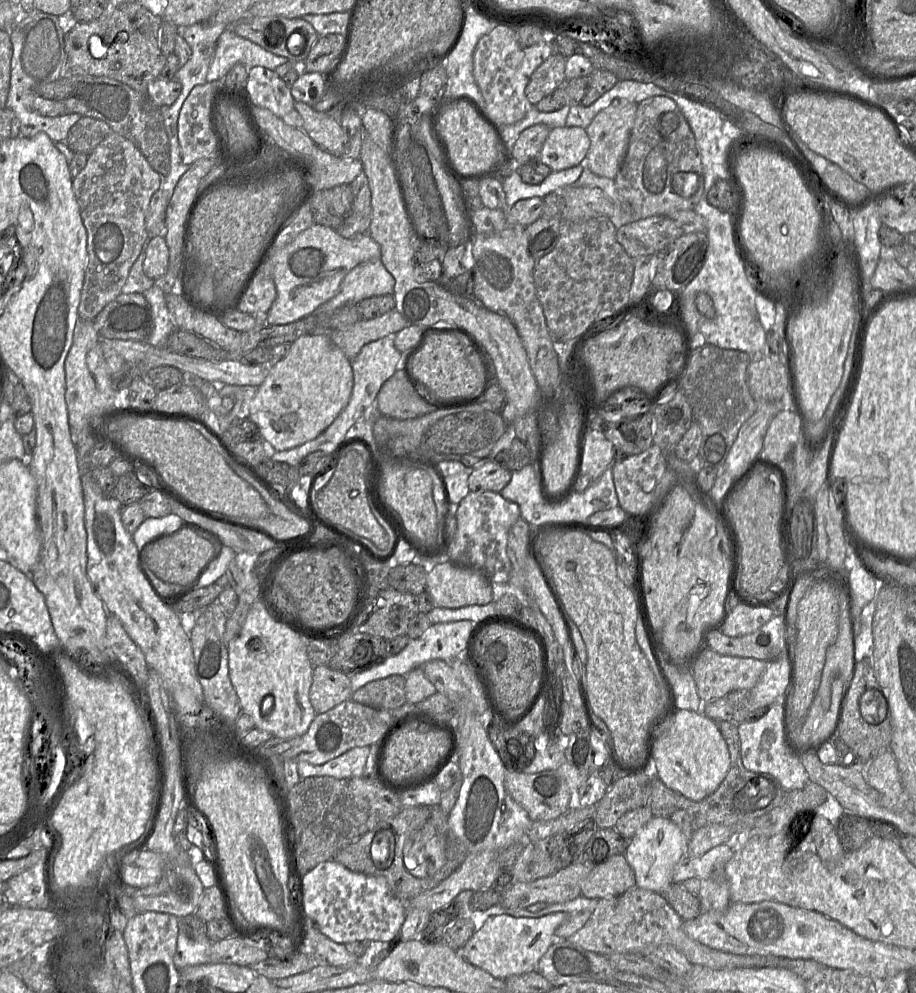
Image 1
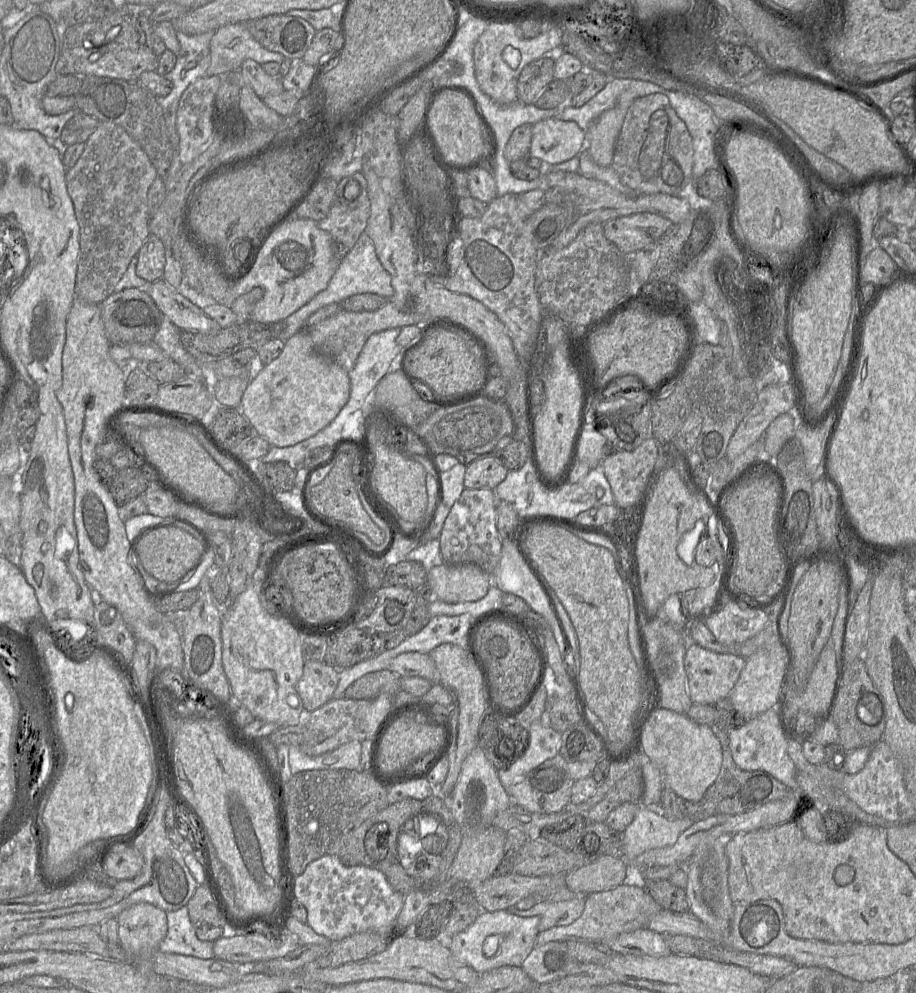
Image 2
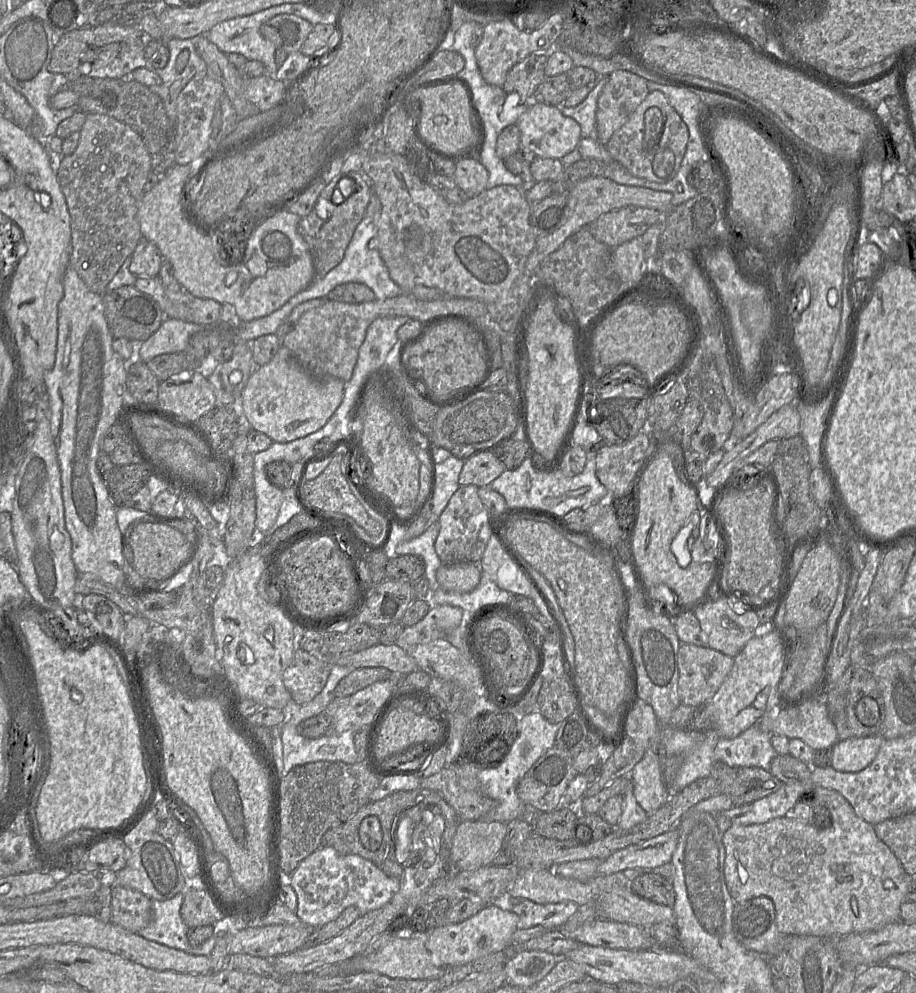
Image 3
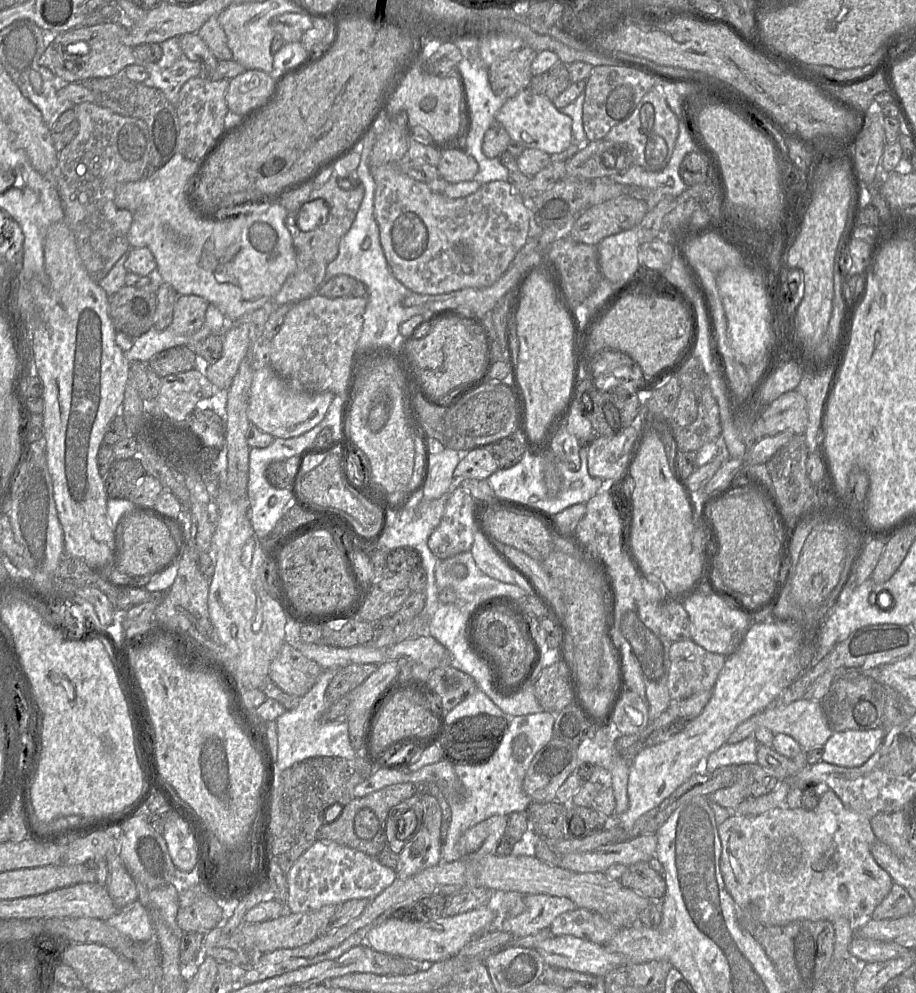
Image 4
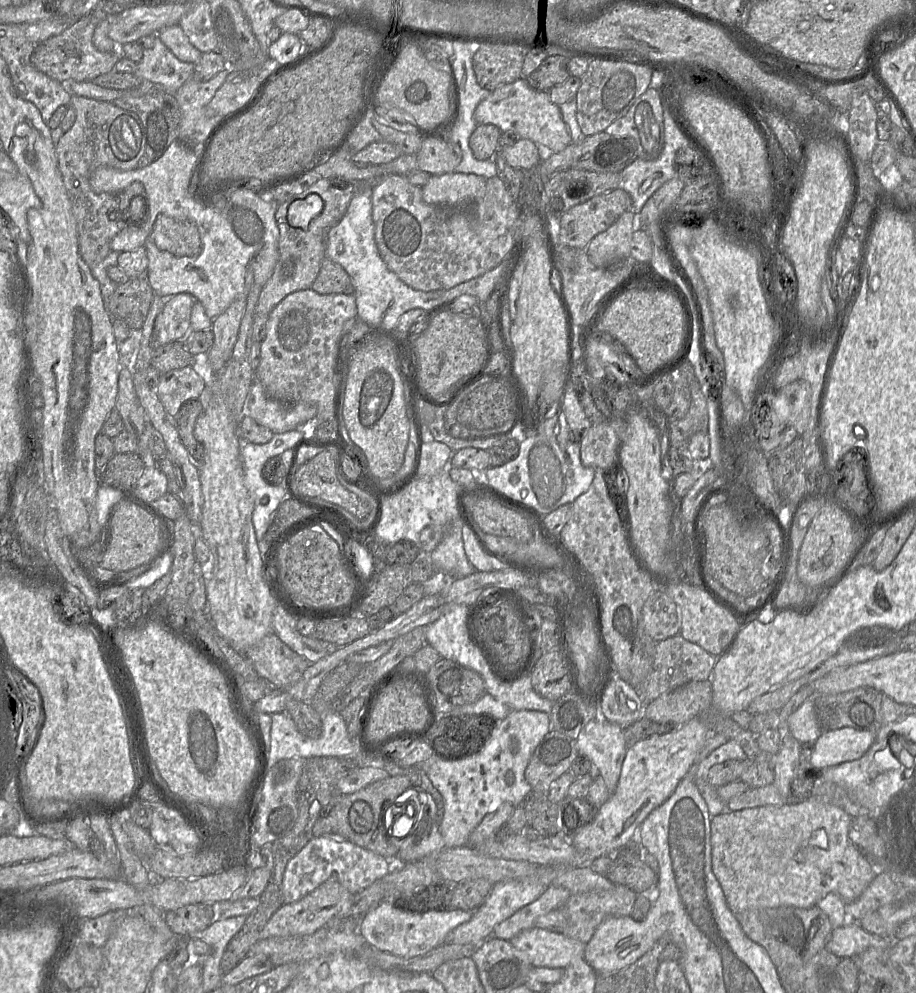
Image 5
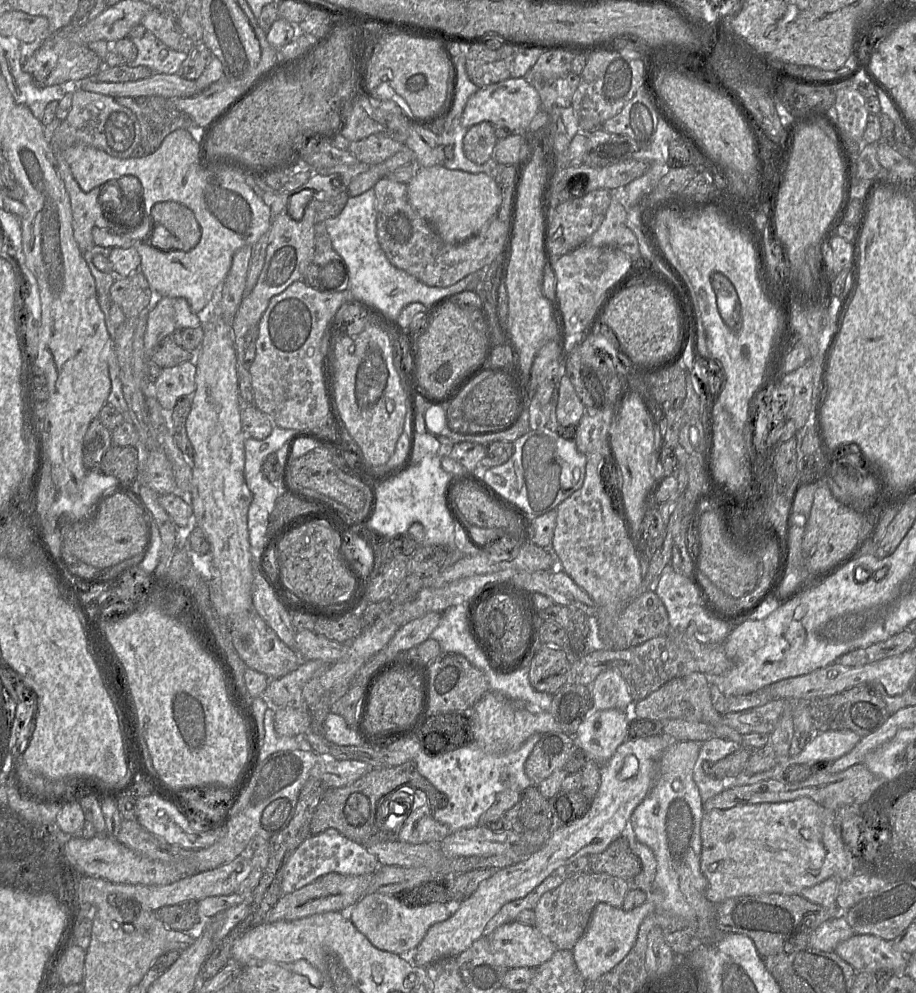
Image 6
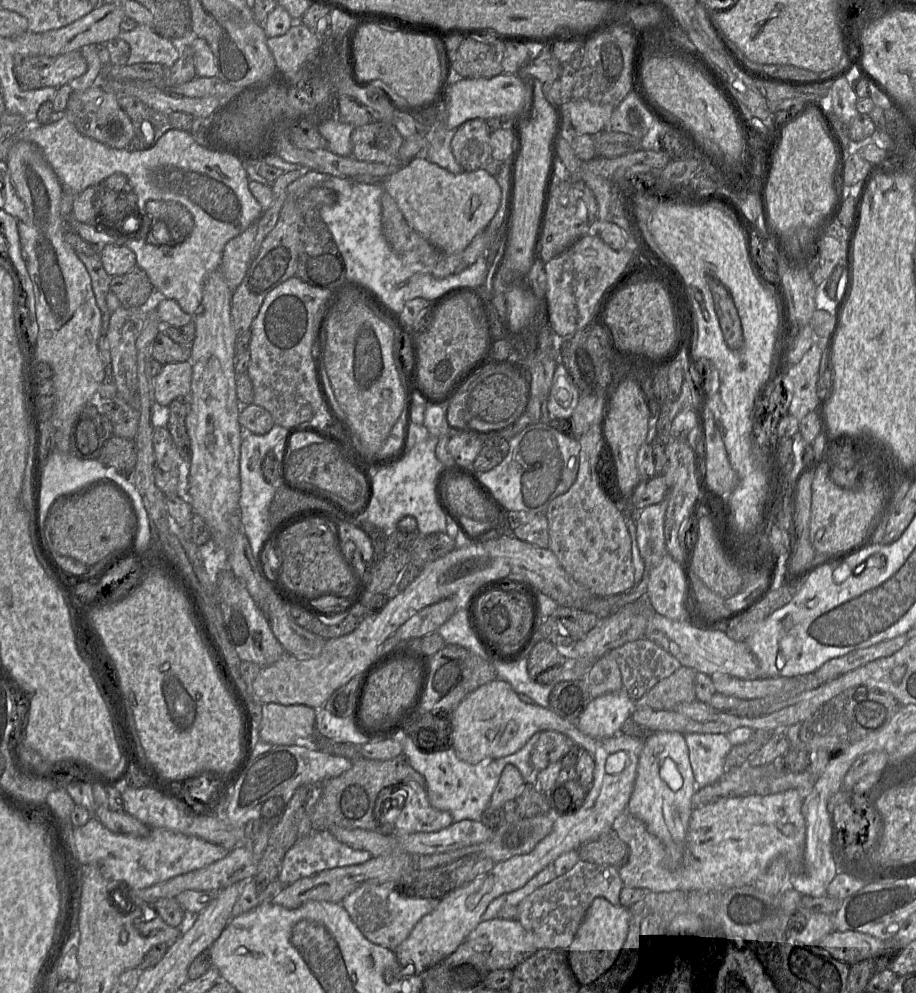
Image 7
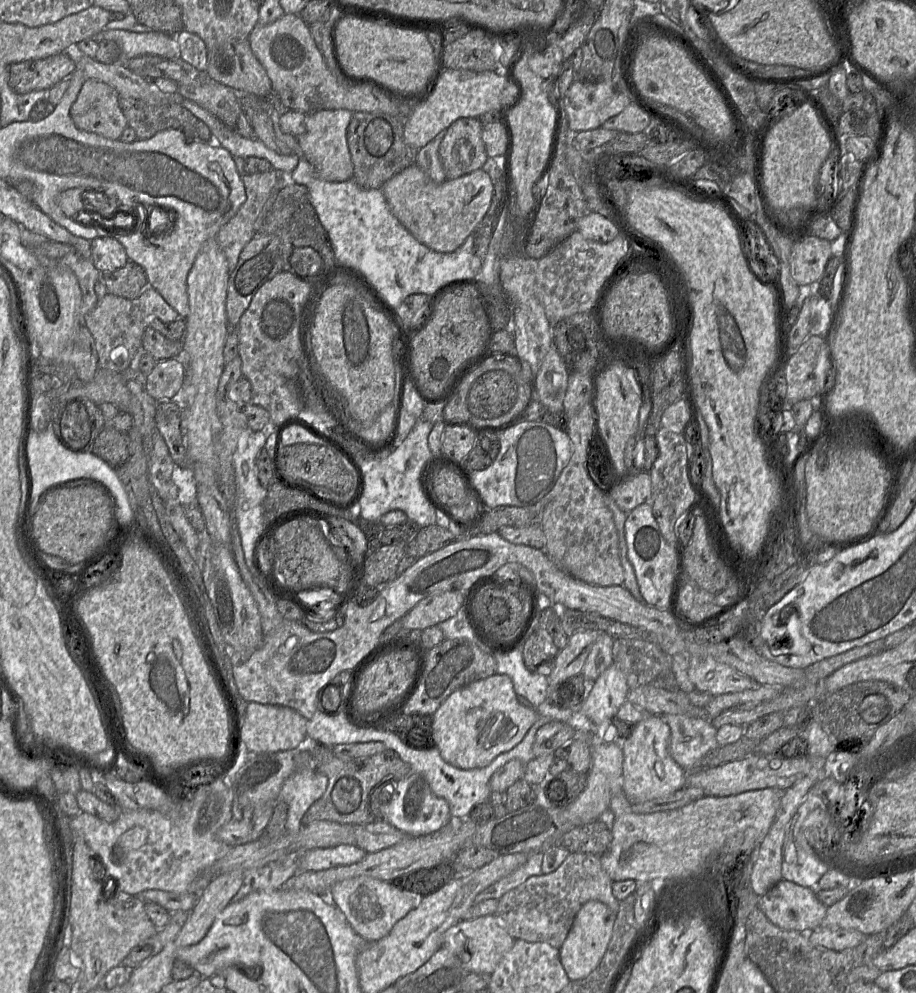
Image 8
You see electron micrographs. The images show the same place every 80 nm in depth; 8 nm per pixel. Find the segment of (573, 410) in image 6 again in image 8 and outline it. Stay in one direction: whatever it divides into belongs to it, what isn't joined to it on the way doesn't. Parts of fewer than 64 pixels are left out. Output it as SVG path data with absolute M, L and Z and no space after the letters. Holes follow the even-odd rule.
M553 343L536 374L533 398L537 398L547 411L563 413L568 378L569 367Z

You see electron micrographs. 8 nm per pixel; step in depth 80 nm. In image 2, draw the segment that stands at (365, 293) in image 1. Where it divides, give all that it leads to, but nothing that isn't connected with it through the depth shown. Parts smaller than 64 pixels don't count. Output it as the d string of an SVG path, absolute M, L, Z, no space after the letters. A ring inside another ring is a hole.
M366 232L361 234L352 249L341 260L337 270L324 290L319 292L307 304L284 321L266 325L271 325L274 338L280 338L286 341L299 331L305 330L308 327L309 317L322 307L330 304L340 304L350 296L363 293L372 293L386 298L392 298L394 295L391 277L379 261L373 241Z

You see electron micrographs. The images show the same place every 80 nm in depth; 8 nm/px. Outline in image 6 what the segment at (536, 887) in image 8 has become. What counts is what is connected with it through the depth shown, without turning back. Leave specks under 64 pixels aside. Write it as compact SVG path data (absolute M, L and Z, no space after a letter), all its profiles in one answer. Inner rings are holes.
M591 870L570 876L563 883L542 895L533 909L534 927L548 937L557 950L572 950L585 932L592 911L598 903L622 908L624 898L631 889L630 883L622 878Z

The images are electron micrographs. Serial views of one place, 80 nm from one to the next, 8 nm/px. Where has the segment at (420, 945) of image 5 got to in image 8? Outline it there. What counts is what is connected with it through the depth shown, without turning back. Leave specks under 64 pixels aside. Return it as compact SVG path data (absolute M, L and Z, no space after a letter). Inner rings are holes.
M367 876L341 881L332 887L330 892L347 922L367 942L385 937L395 923L416 908L422 899L420 895L398 889L392 882Z

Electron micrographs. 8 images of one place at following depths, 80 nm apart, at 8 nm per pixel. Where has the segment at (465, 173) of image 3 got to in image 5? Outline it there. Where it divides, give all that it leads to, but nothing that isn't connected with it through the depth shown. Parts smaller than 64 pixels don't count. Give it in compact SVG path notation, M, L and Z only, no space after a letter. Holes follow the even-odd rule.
M422 136L421 149L416 154L418 169L430 175L455 172L462 154L458 145L452 145L444 138Z

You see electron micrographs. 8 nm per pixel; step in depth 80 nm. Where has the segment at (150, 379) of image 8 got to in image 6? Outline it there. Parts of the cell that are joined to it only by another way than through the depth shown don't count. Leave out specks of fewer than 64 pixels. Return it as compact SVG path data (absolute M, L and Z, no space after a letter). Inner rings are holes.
M194 362L164 368L155 382L156 398L167 411L172 411L176 403L184 396L195 391L196 366Z

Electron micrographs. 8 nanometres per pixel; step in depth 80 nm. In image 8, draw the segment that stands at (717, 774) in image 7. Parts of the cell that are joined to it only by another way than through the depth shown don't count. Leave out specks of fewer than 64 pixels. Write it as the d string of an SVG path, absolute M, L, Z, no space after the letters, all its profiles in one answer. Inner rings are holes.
M663 714L657 716L661 716L662 719L669 725L670 728L669 752L672 758L684 771L691 772L700 768L700 762L703 759L703 757L707 755L709 752L719 747L716 740L717 729L715 729L712 726L712 724L709 721L710 719L695 718L680 714Z

